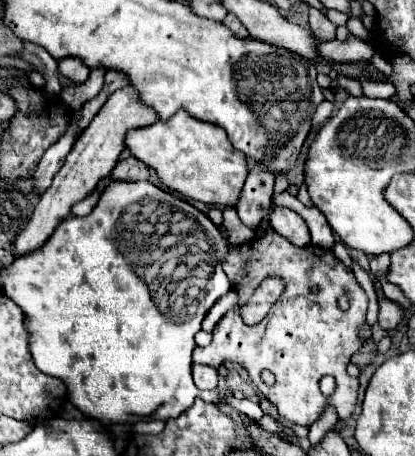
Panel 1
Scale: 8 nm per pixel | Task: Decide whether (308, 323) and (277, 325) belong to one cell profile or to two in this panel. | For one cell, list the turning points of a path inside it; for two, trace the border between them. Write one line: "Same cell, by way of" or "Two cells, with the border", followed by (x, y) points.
Same cell, by way of (279, 324)

